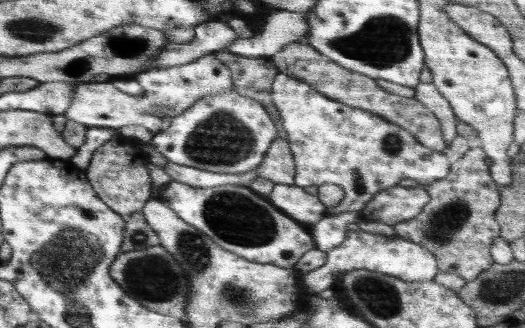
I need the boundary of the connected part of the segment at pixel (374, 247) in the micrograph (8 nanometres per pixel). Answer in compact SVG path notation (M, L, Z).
M363 230L348 231L345 240L328 250L326 254L327 260L323 265L300 276L305 284L305 289L313 294L332 289L335 282L338 282L343 274L351 270L373 270L373 272L389 274L404 282L434 281L439 271L435 257L423 246L397 236L386 237Z

